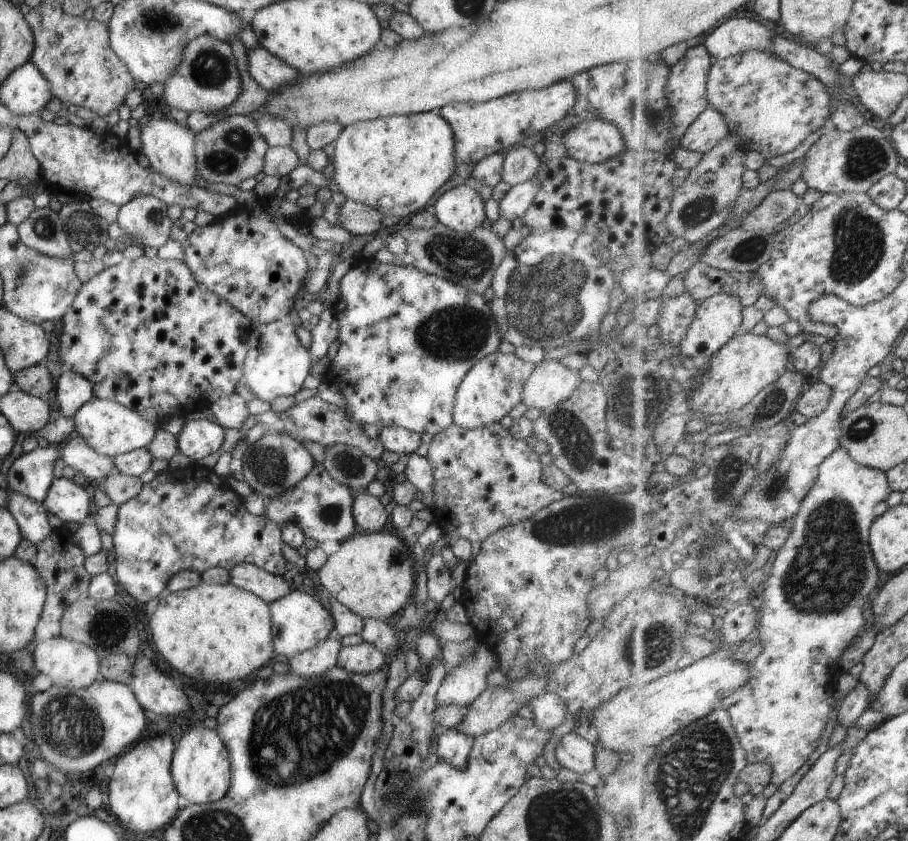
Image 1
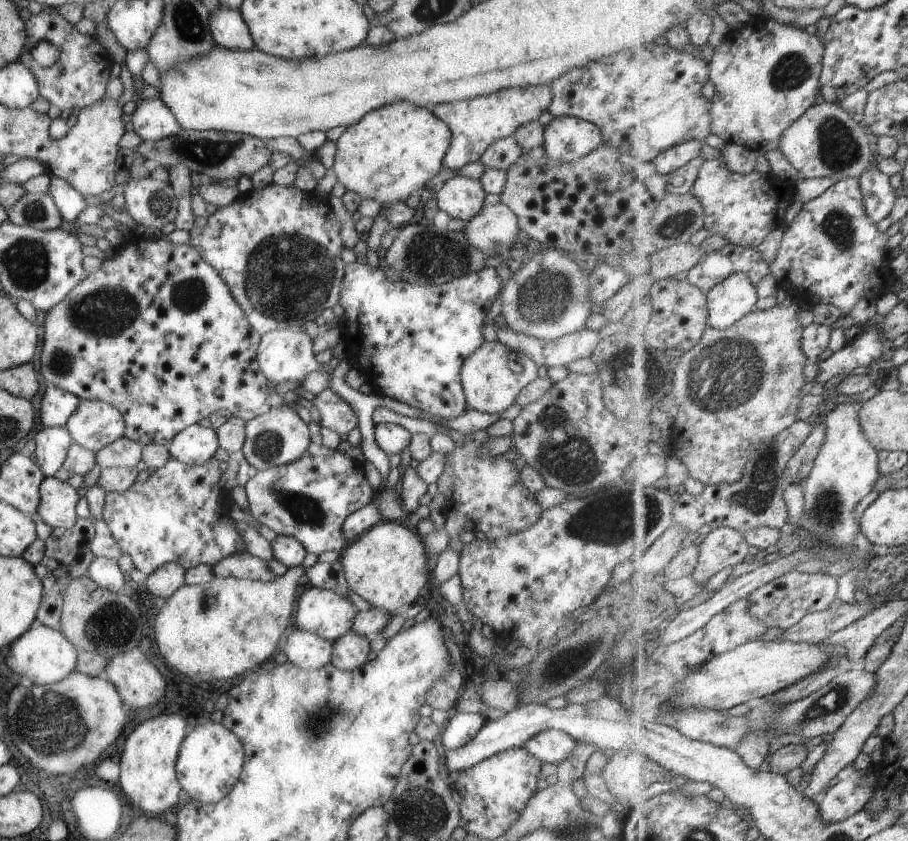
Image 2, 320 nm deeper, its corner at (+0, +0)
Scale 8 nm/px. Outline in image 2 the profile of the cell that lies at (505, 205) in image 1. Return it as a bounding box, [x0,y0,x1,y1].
[464,201,518,261]

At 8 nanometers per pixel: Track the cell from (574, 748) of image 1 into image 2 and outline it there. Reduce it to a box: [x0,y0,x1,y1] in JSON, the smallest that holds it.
[522,729,575,766]

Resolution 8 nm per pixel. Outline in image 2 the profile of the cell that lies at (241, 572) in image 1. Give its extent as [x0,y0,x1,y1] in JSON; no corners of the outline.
[212,552,277,582]

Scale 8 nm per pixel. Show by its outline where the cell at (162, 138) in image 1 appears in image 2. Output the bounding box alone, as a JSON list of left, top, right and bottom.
[130,98,182,141]

